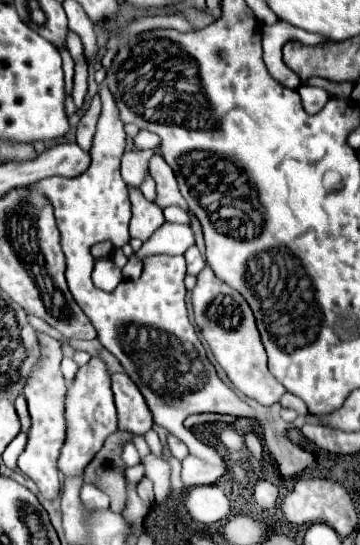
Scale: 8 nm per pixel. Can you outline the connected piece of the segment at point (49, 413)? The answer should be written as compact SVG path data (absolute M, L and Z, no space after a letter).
M38 333L38 337L42 343L42 359L40 359L40 365L34 367L32 375L28 375L28 383L24 387L24 397L28 401L32 427L28 431L28 443L22 451L22 455L18 457L18 467L26 477L30 477L38 485L40 493L46 499L54 501L60 497L60 489L62 489L58 457L60 457L60 449L66 441L66 419L64 419L66 385L64 385L64 377L60 371L63 353L58 340L47 337L44 333Z

